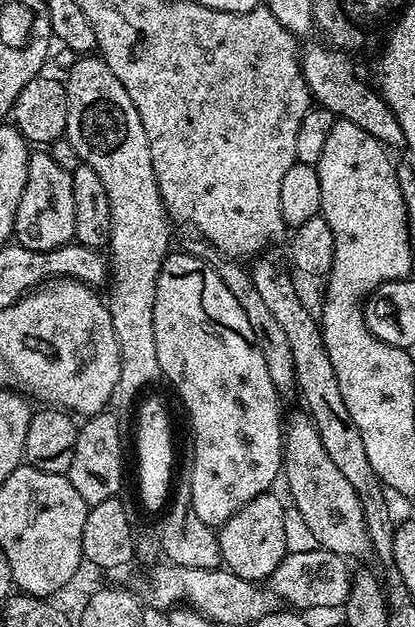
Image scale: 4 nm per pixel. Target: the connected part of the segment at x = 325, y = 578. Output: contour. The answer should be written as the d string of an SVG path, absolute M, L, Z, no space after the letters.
M316 548L311 551L288 553L277 563L277 567L267 578L265 585L284 606L295 611L307 609L335 609L346 606L351 590L352 570L347 570L348 562L333 551Z

